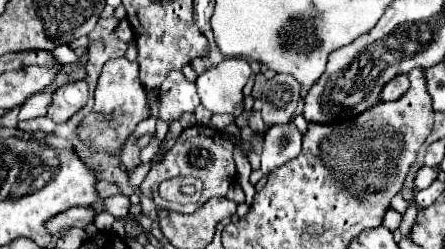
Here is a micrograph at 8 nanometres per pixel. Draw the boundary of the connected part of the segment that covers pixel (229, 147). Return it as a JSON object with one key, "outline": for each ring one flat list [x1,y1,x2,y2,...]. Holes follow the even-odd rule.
{"outline":[[189,127,185,129,179,139,175,141,175,145,165,153,163,161,159,165,153,165,147,179,141,183,141,193,151,197,157,205,157,209,165,209,165,211,179,211,179,213,193,213,197,207,201,207,205,201,209,201,215,195,225,195,227,189,233,185,235,181,235,161,233,161,233,151,235,145,221,133,215,131,213,127],[171,177,199,177,203,181,203,195,201,201,195,205,177,205,177,203,167,203,165,199,159,197,159,183]]}

